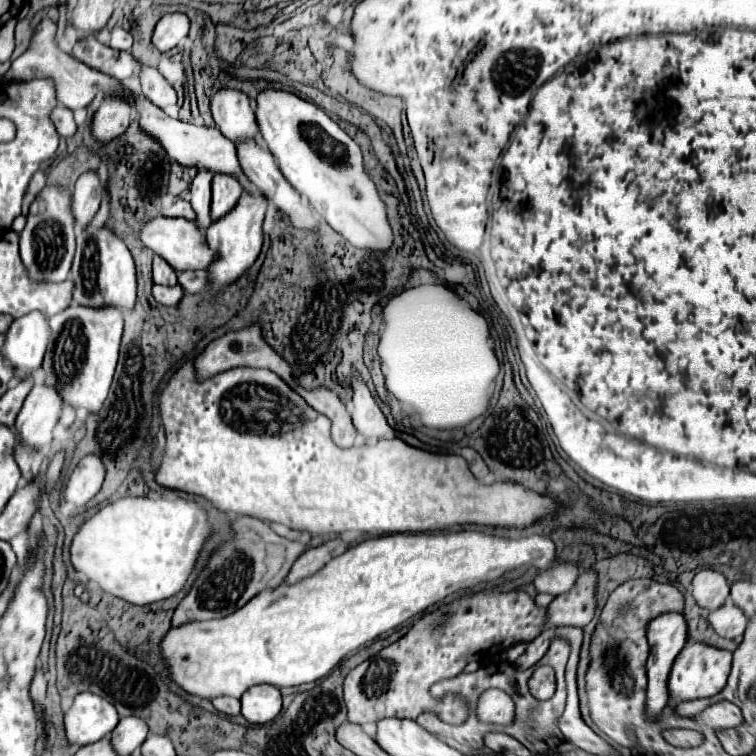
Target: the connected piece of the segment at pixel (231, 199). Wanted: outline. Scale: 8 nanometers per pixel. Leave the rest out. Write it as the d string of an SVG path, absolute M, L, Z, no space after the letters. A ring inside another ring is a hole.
M214 176L212 180L212 208L210 216L212 220L220 220L226 216L240 200L242 186L238 180L230 180L230 176Z

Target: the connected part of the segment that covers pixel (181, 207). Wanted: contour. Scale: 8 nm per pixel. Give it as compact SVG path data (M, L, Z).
M178 198L172 206L162 208L162 216L180 216L180 218L186 218L186 220L194 220L194 210L190 208L188 200Z

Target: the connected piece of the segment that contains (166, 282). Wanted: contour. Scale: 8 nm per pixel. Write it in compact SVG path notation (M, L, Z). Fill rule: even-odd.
M154 258L154 284L160 286L176 286L176 270L170 268L170 264L166 264L166 260L162 258Z

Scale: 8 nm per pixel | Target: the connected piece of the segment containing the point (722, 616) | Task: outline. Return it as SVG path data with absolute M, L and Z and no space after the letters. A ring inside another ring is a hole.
M730 602L724 604L722 608L710 612L708 620L710 620L710 626L714 628L714 632L718 636L726 636L726 638L742 636L746 626L748 626L748 620L742 614L742 610Z

